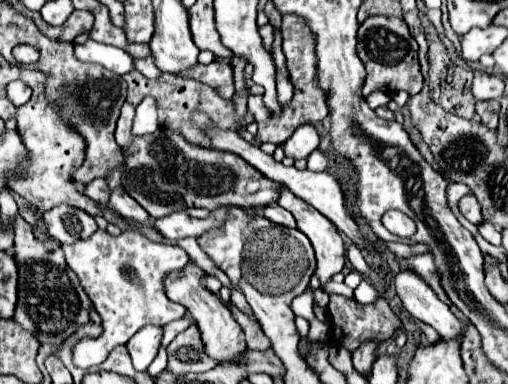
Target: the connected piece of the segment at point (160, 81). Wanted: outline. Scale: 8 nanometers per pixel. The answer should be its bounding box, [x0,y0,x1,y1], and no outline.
[124,71,238,149]

